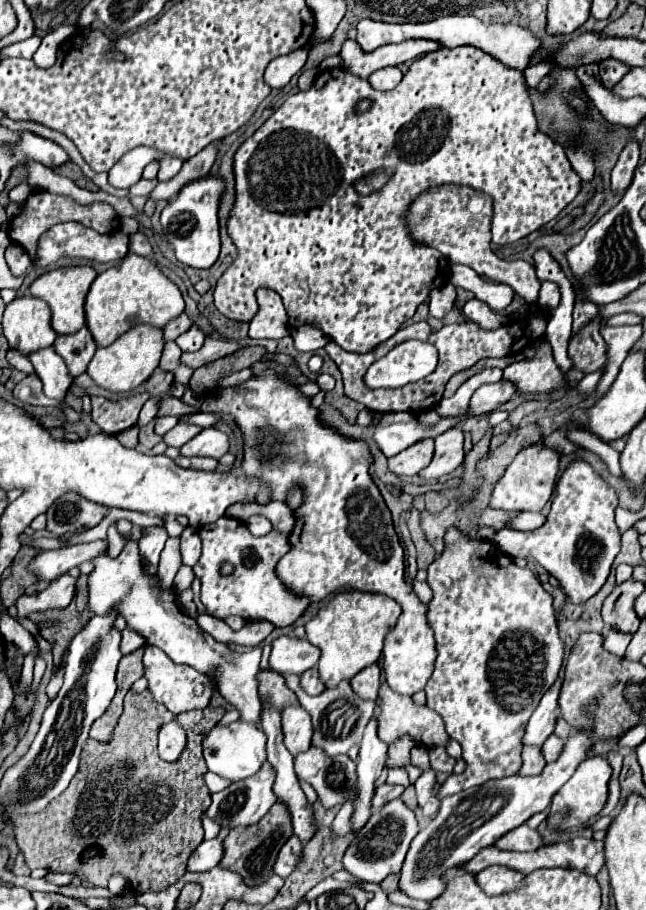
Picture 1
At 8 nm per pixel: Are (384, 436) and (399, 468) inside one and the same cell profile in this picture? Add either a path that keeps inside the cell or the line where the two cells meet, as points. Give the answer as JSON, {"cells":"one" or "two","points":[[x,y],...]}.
{"cells":"two","points":[[387,458],[398,455],[400,451],[404,451],[404,449],[418,441],[423,441],[424,439],[435,440]]}

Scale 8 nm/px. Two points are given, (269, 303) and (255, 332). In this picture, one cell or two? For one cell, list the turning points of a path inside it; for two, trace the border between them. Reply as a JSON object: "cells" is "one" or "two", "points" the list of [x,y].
{"cells":"one","points":[[265,305]]}

